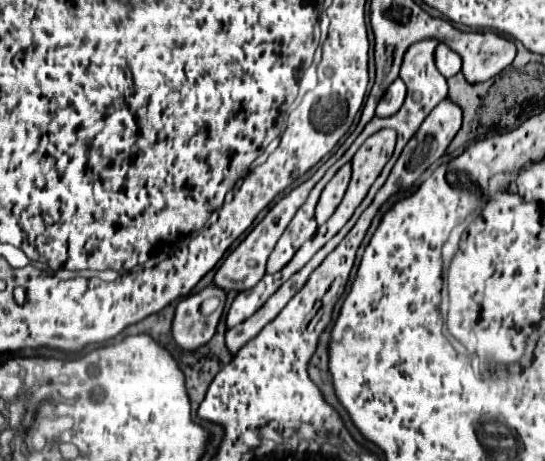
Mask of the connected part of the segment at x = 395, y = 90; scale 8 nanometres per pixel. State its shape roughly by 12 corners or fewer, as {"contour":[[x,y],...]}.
{"contour":[[396,79],[376,107],[378,117],[390,117],[402,107],[406,85]]}

